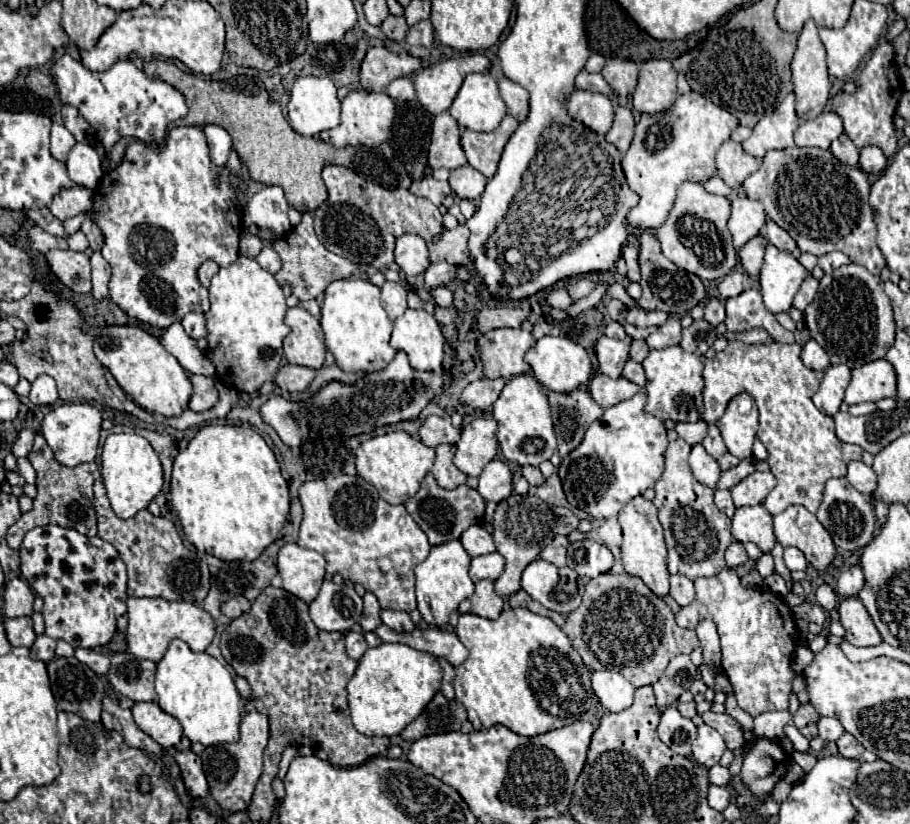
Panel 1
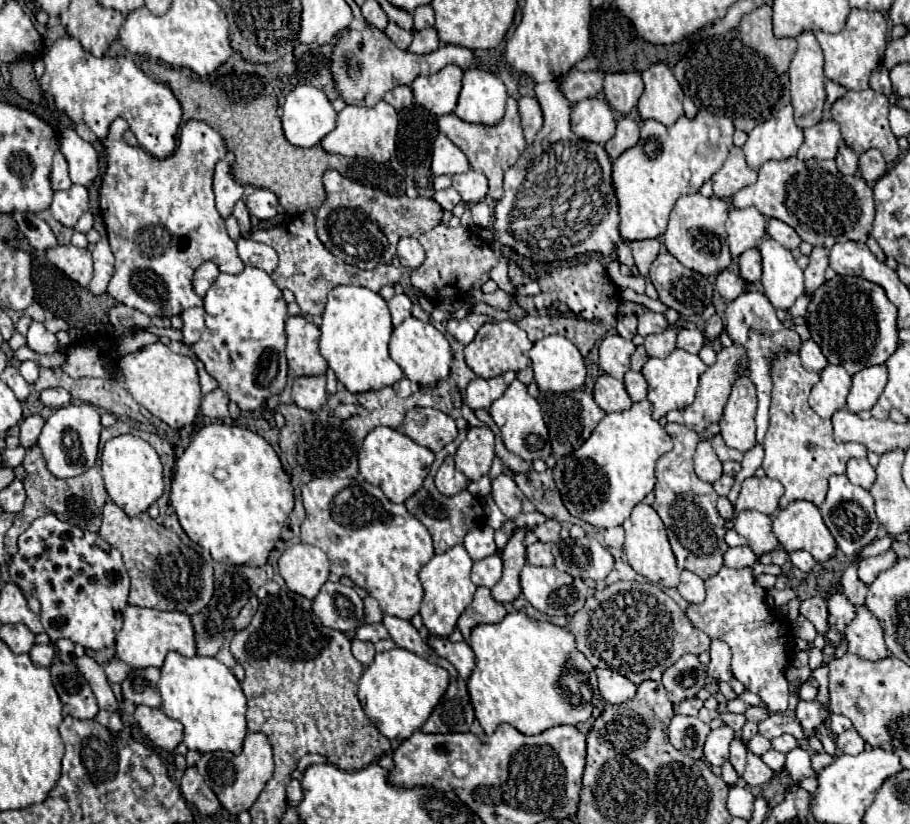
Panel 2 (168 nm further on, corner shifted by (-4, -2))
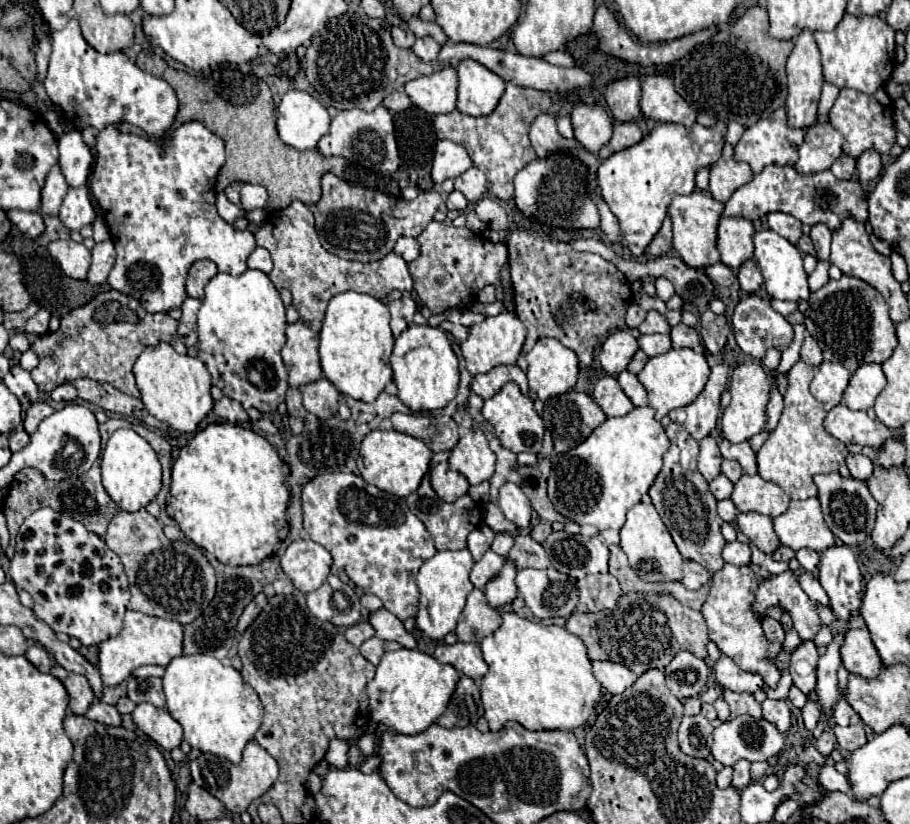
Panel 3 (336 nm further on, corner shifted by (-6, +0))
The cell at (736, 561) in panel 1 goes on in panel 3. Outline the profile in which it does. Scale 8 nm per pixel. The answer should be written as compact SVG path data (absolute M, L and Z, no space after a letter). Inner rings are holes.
M741 541L725 543L723 559L725 559L725 563L731 563L731 565L749 565L751 549L747 543L741 543Z

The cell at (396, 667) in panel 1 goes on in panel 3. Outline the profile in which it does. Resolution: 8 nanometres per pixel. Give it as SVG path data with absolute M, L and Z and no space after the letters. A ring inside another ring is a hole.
M419 649L389 651L381 657L373 681L367 683L371 719L397 733L417 735L445 713L457 681L459 673L455 667L441 665Z

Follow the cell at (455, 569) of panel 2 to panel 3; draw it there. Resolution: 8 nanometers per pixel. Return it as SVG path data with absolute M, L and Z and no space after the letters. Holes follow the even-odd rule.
M467 549L461 551L437 551L429 561L425 561L417 573L417 587L421 593L419 609L415 615L415 625L431 639L443 639L457 625L457 619L465 607L467 595L473 591L469 581L469 571L473 567L473 557Z

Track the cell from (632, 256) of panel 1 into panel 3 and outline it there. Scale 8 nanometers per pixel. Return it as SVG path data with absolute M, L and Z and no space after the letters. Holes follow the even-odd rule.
M667 217L663 221L663 227L659 229L659 233L655 235L655 239L647 247L647 255L649 257L661 257L661 255L669 253L671 251L671 241L673 241L673 235L671 235L671 219Z

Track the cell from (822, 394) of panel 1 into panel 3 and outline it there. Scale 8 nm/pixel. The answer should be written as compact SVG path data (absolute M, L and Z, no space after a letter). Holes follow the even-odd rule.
M823 361L817 367L811 381L811 393L825 407L825 411L831 411L835 405L841 403L841 395L849 383L849 377L851 373L839 363Z

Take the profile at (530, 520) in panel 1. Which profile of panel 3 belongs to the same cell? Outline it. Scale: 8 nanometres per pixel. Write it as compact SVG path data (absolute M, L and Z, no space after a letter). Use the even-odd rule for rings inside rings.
M507 561L503 565L503 569L499 571L497 577L493 577L483 593L485 593L485 599L491 607L501 607L501 605L507 605L507 603L513 603L513 599L517 597L517 585L515 585L515 563L513 561Z

